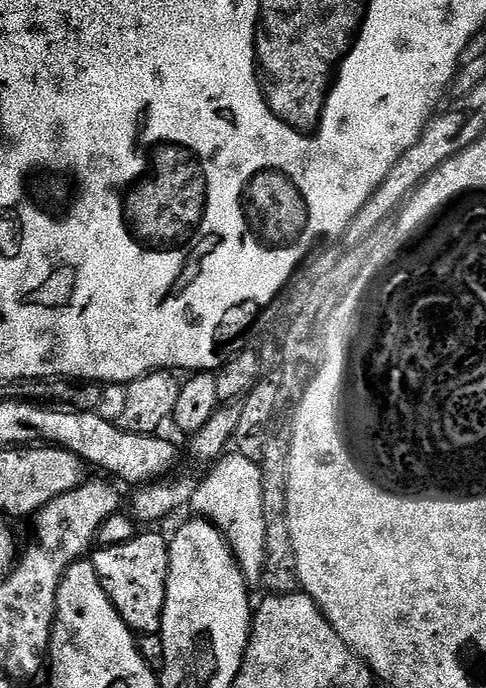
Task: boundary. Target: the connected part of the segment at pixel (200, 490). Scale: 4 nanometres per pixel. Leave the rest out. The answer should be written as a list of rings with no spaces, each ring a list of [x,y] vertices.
[[[225,454],[211,465],[212,473],[197,483],[192,495],[191,511],[197,517],[210,520],[223,534],[232,554],[249,582],[259,581],[264,574],[267,524],[262,510],[264,470],[259,463],[239,454]]]

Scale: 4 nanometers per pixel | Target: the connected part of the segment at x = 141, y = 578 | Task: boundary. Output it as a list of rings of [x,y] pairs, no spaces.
[[[144,530],[141,536],[132,536],[121,544],[108,544],[100,549],[97,547],[90,556],[102,590],[106,590],[120,617],[136,634],[159,633],[166,602],[168,540],[152,531],[156,530]]]

